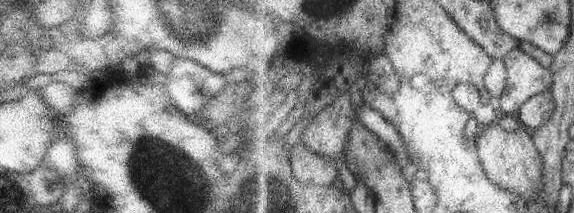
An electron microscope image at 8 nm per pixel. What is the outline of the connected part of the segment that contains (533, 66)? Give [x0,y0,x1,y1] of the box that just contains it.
[499,48,554,118]

